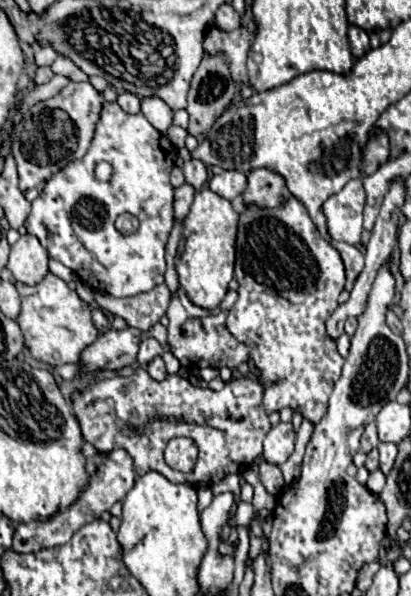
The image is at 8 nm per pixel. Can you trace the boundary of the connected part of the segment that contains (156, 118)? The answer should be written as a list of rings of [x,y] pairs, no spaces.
[[[144,98],[142,100],[142,114],[146,116],[146,120],[158,130],[158,132],[166,132],[168,126],[172,126],[172,110],[156,98]]]

